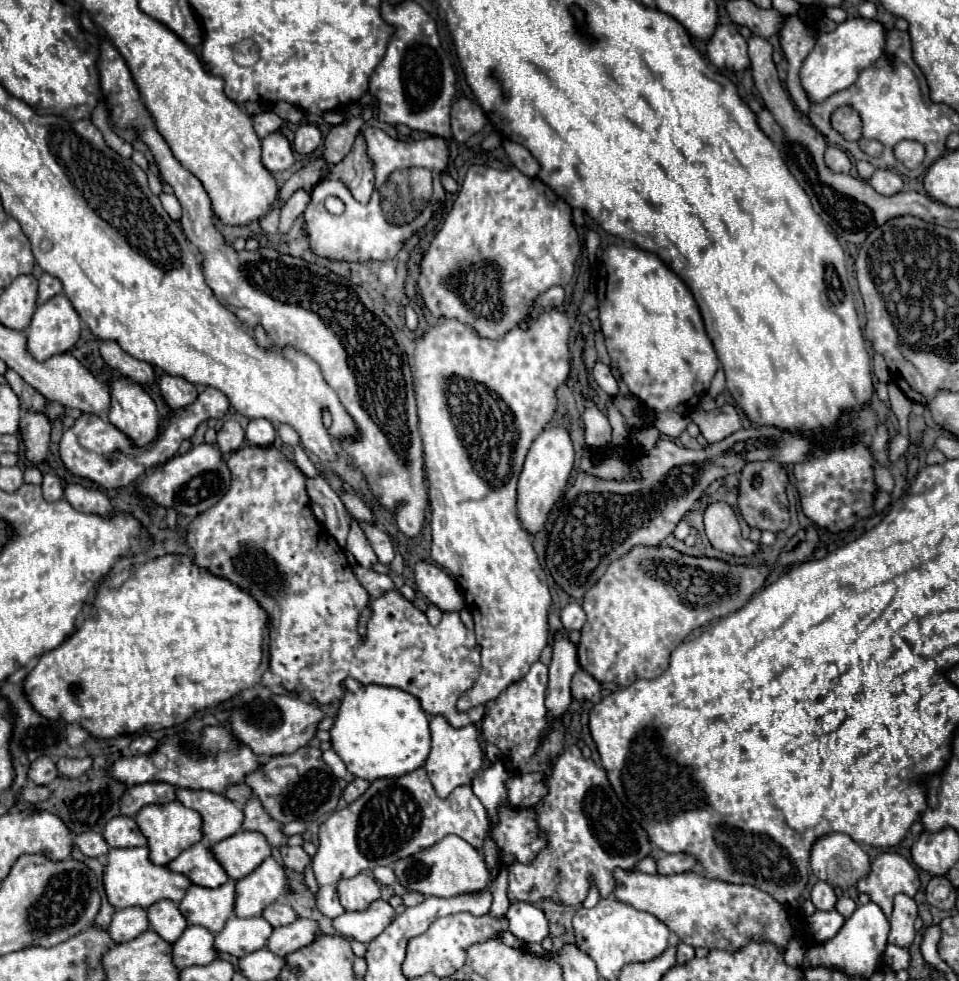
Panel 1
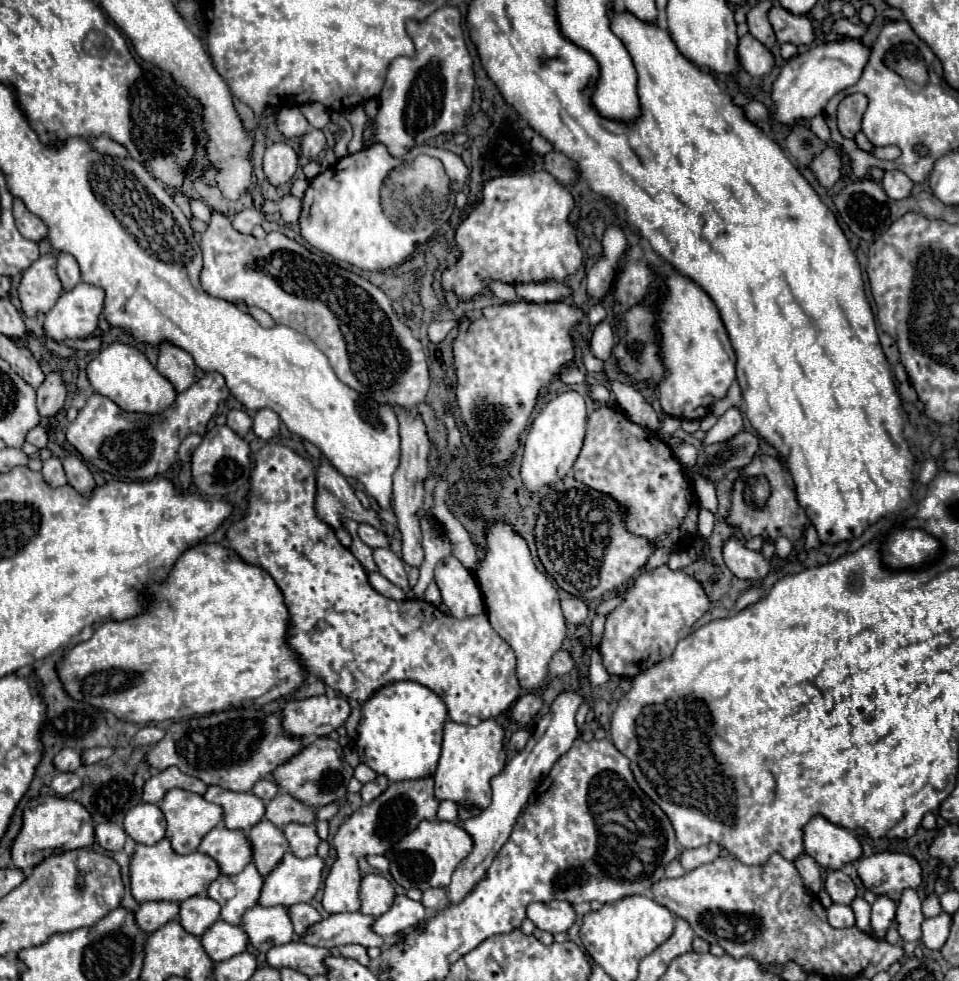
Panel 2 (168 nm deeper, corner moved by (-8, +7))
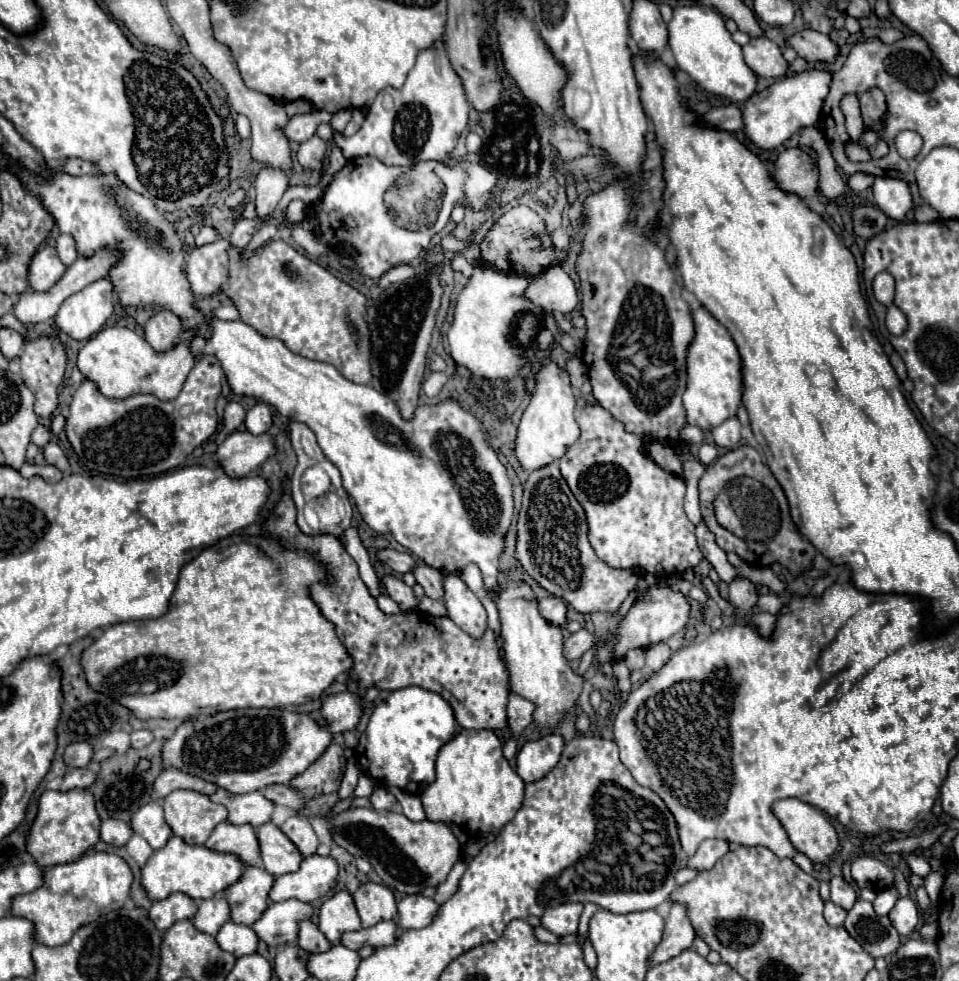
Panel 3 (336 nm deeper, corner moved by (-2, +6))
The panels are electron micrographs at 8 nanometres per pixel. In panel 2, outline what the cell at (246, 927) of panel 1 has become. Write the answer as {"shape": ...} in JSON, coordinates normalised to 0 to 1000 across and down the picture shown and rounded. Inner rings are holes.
{"shape":[[[268,922],[253,932],[251,946],[260,954],[260,962],[270,970],[306,958],[306,942],[301,942],[299,926],[272,926]]]}

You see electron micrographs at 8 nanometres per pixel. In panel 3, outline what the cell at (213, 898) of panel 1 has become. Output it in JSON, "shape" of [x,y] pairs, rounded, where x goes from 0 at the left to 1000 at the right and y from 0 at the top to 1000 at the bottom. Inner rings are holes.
{"shape":[[[260,884],[249,902],[237,906],[237,916],[241,918],[241,937],[253,943],[264,943],[281,923],[281,908],[287,900],[287,892],[276,886]]]}

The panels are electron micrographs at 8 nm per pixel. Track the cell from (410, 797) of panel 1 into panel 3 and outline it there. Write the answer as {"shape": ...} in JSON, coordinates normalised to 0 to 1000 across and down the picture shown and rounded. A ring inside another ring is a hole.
{"shape":[[[362,908],[349,910],[335,923],[333,947],[345,959],[345,963],[356,961],[356,953],[362,949],[374,949],[376,939],[368,923],[368,914]]]}

